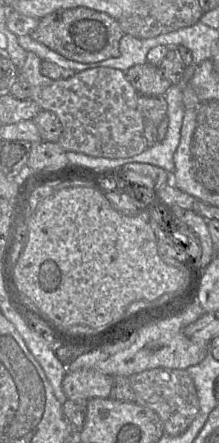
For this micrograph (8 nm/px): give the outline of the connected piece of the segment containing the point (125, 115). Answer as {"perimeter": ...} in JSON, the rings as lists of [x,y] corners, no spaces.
{"perimeter":[[[27,52],[25,62],[20,69],[20,72],[23,74],[23,76],[27,79],[28,83],[30,84],[31,93],[29,98],[35,101],[40,106],[40,109],[53,111],[59,118],[62,124],[62,133],[57,142],[66,152],[74,151],[92,157],[123,158],[139,154],[147,148],[144,136],[144,116],[138,106],[137,91],[128,81],[124,71],[111,67],[94,67],[78,71],[73,76],[70,76],[65,79],[53,80],[41,73],[41,61],[42,60],[35,53]]]}

